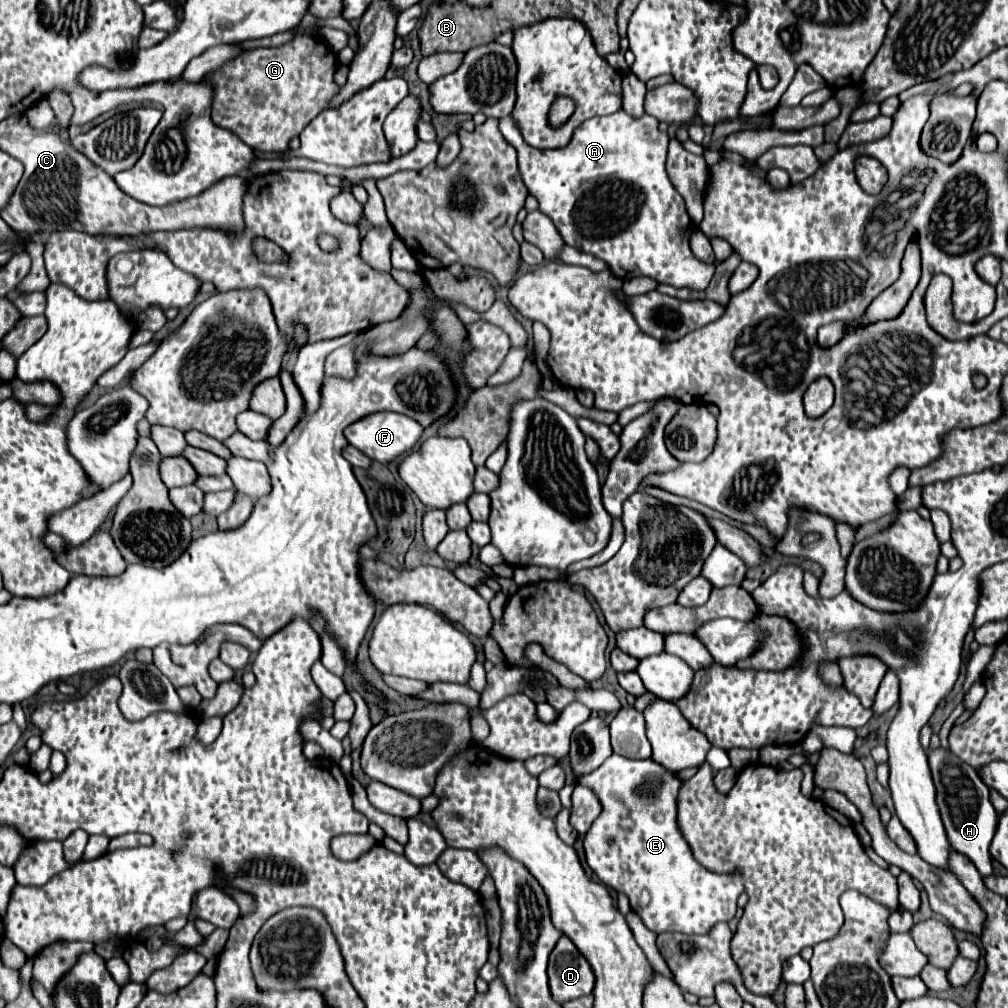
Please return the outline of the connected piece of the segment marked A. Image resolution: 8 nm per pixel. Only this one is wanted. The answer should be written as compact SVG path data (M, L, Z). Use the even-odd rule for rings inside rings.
M609 115L589 119L575 129L573 141L561 149L537 149L527 145L511 117L503 117L499 121L499 129L517 149L519 173L527 191L539 201L539 211L553 219L567 245L603 259L623 281L647 275L673 287L705 289L709 285L715 265L703 263L691 253L689 239L693 233L693 221L687 219L685 201L665 173L669 135L653 125L653 117L643 115L641 119L633 119L631 115Z

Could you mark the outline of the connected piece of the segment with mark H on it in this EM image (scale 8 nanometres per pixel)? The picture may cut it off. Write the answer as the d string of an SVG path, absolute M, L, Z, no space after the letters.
M929 749L929 767L933 773L933 783L937 787L937 805L943 817L943 825L947 831L947 839L951 847L963 855L967 855L975 867L979 869L981 877L991 875L991 855L989 845L997 831L999 815L989 801L989 789L979 777L977 769L967 765L949 749Z

